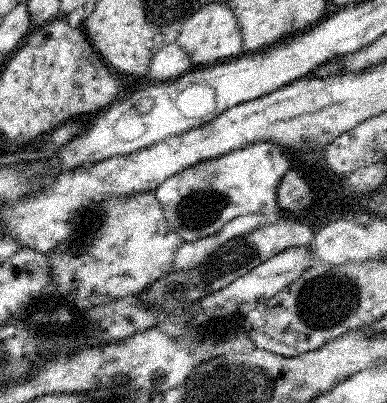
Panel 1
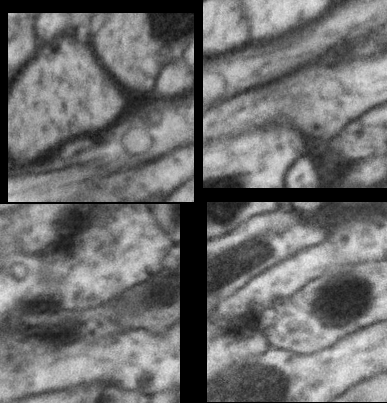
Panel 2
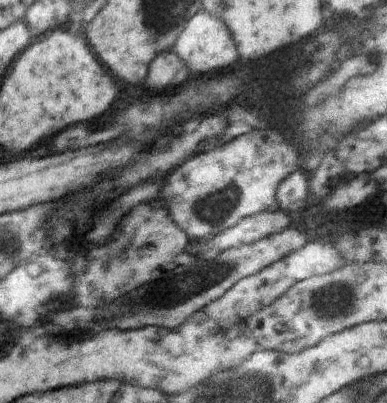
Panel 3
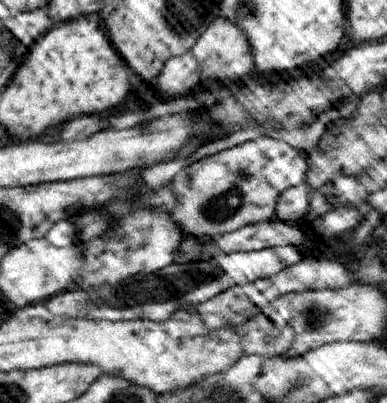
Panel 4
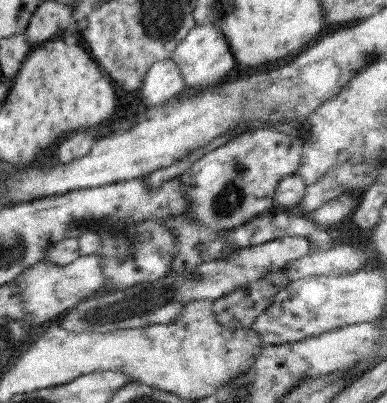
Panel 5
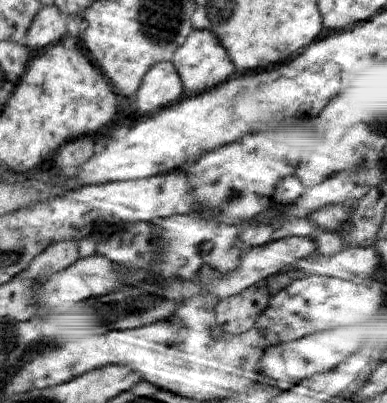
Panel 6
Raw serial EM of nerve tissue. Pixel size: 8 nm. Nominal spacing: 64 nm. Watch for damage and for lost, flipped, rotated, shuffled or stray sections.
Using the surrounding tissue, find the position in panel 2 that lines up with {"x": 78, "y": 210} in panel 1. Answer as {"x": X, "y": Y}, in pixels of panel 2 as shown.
{"x": 64, "y": 212}

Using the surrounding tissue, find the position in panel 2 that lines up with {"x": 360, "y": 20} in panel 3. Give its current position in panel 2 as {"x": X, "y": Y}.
{"x": 369, "y": 6}

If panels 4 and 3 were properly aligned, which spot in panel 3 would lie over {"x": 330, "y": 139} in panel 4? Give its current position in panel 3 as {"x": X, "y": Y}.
{"x": 322, "y": 123}

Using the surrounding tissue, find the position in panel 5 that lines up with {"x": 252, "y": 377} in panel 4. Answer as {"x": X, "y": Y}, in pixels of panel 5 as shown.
{"x": 273, "y": 369}

